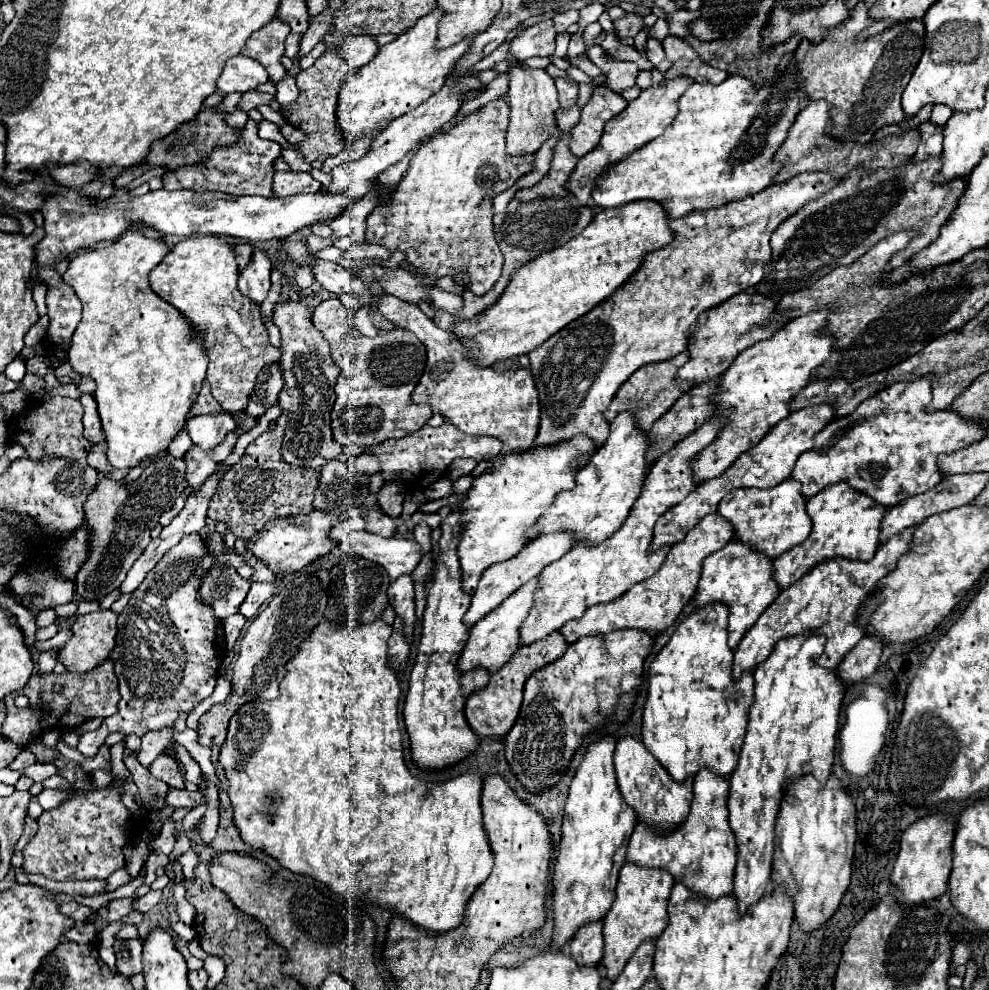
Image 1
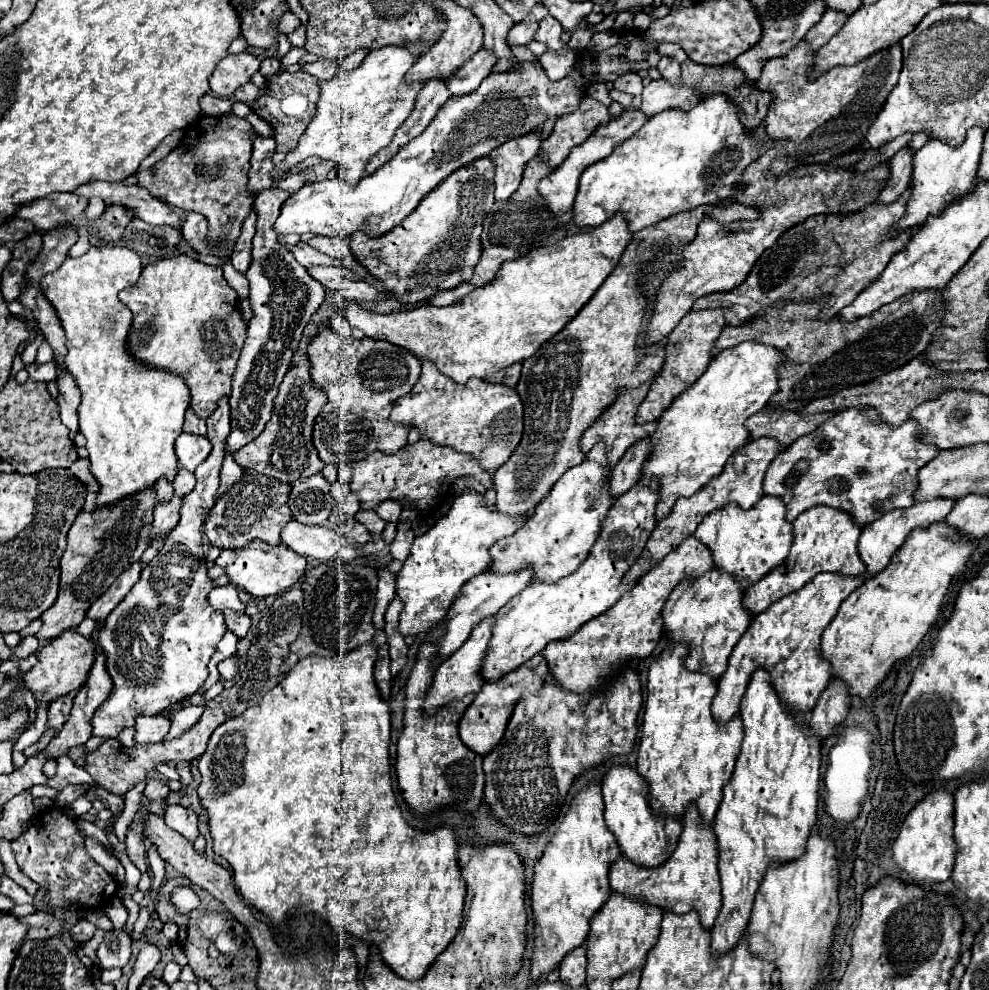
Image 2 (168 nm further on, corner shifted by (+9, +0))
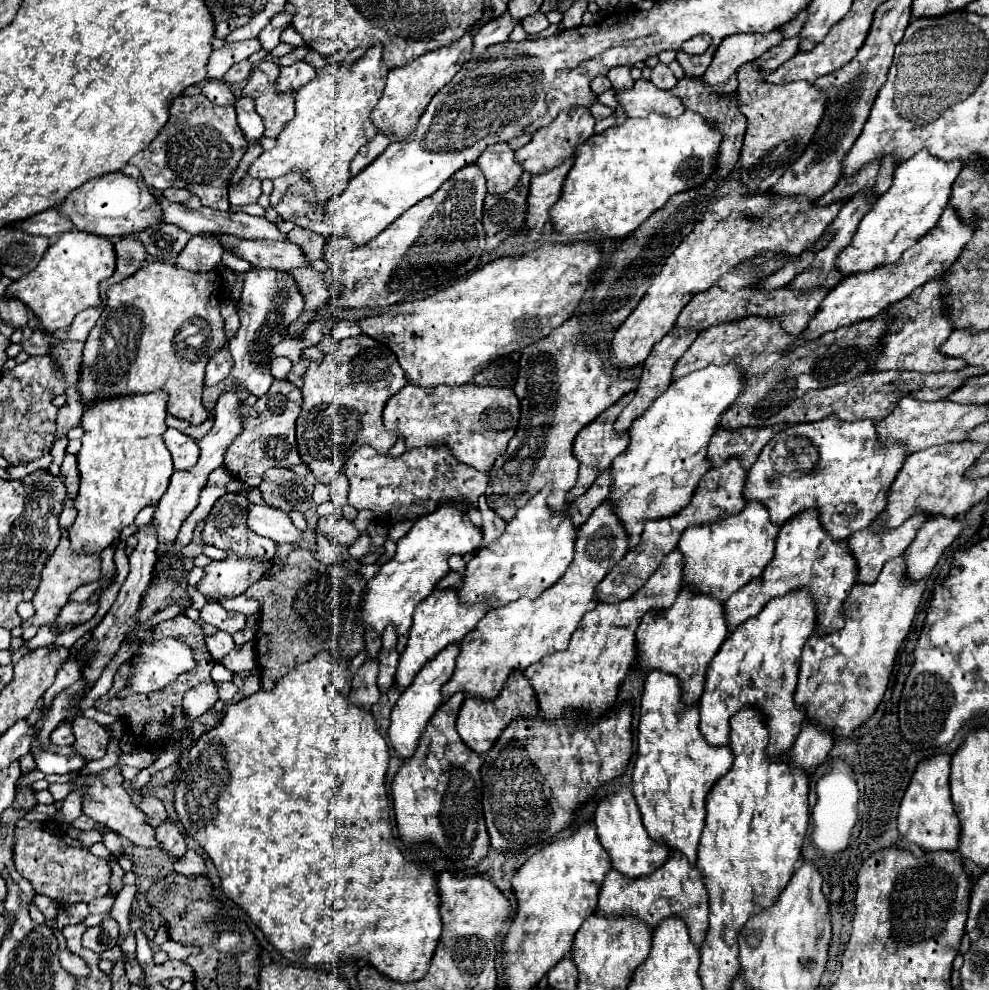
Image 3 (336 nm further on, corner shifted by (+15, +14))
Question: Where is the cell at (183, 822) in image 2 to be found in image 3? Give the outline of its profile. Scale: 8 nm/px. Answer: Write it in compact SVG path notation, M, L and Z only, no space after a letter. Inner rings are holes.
M166 818L158 828L156 828L156 838L160 838L160 842L164 844L164 850L170 856L178 856L182 858L186 852L186 838L182 828L178 826L176 820Z

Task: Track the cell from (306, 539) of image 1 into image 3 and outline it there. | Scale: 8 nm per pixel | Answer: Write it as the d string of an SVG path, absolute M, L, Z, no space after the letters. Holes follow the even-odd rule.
M228 554L224 560L212 560L204 568L204 578L198 582L198 590L204 598L212 600L218 600L220 596L238 596L274 568L276 560L258 562L258 558Z

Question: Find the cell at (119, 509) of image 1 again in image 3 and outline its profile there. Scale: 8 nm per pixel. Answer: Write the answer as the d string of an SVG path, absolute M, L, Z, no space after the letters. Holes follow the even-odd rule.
M64 528L64 530L62 530L60 544L58 544L58 548L54 550L54 554L48 558L48 562L46 562L46 566L44 566L44 570L42 570L40 586L38 586L38 590L36 590L36 596L32 598L32 604L34 604L34 608L36 608L36 614L34 614L30 620L22 622L22 628L24 628L22 638L24 638L24 640L30 640L30 638L38 632L40 626L52 624L52 622L58 618L62 606L68 602L70 594L72 594L76 588L80 588L80 586L84 586L84 584L90 584L90 582L94 582L94 580L98 580L98 578L102 576L100 564L102 564L100 554L84 554L84 550L80 550L80 552L70 550L70 534L68 534L68 530Z

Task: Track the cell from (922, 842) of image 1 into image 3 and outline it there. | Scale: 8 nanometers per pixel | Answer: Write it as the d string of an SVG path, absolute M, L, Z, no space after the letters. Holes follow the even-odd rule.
M938 754L928 760L922 760L904 792L902 798L902 810L898 812L898 834L900 840L912 848L922 852L938 852L938 850L950 850L954 852L958 848L960 838L960 822L956 818L952 800L950 800L950 756Z

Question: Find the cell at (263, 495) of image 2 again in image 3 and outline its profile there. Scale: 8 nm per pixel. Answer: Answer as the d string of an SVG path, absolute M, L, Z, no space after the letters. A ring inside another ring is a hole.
M244 490L238 492L226 492L222 498L216 500L216 504L212 506L210 514L204 520L204 530L202 530L202 538L206 544L214 544L230 554L238 554L238 556L256 556L256 558L272 558L276 554L276 542L272 542L270 538L258 536L256 532L252 532L248 528L248 506L252 502L248 500L248 494Z

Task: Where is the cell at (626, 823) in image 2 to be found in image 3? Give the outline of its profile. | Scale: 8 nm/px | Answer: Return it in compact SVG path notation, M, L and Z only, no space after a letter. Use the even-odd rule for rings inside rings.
M616 786L612 788L598 804L596 814L594 814L594 824L598 828L598 838L602 842L602 846L608 850L610 860L612 860L612 868L618 868L624 872L624 876L630 878L638 878L638 876L646 876L650 872L654 872L656 868L660 868L668 854L670 848L664 842L656 842L648 836L644 824L642 824L642 814L636 806L634 794L630 790L630 786Z

